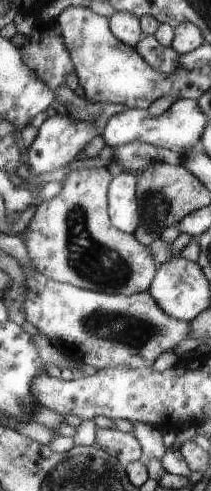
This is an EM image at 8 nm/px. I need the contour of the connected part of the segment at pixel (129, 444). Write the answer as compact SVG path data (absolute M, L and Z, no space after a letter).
M116 427L96 430L96 441L93 444L113 455L122 465L142 460L143 446L133 433L119 431Z

